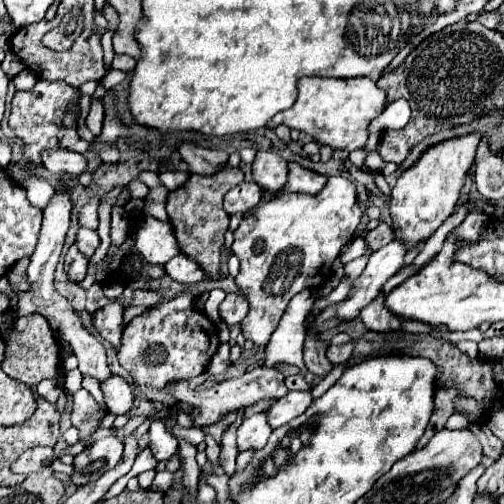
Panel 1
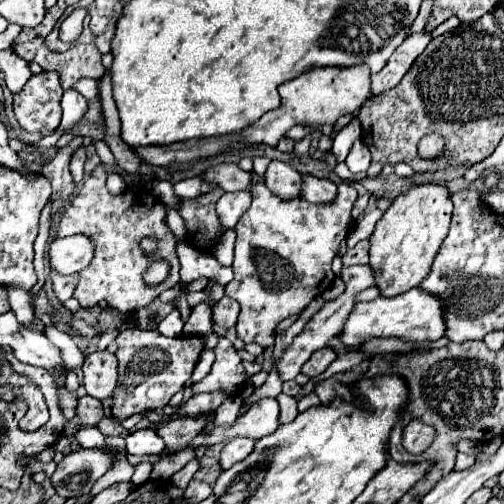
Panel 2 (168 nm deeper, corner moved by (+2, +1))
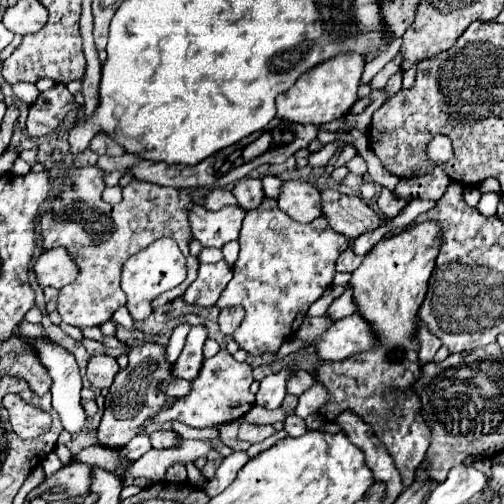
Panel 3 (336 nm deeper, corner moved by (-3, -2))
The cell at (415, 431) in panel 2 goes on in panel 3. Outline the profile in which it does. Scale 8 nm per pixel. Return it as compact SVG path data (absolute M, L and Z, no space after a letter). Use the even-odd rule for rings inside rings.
M431 220L415 224L413 228L409 226L401 234L383 238L375 248L371 248L363 264L353 272L351 288L353 298L359 304L359 314L379 330L379 346L341 362L325 362L315 374L331 392L329 402L319 410L319 414L333 420L341 410L349 408L367 420L393 456L405 486L413 484L413 472L417 464L421 464L431 440L431 430L419 414L419 398L411 392L411 384L421 366L417 358L419 346L413 336L417 328L417 312L427 294L427 284L441 242L443 228L439 222Z

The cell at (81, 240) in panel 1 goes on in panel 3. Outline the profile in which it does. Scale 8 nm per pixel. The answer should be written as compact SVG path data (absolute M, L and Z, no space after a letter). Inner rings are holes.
M53 248L41 254L41 258L35 264L35 274L43 288L63 288L79 276L79 266L71 258L67 248Z

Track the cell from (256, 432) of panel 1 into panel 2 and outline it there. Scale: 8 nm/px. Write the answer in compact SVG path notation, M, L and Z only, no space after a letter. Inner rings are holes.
M238 437L238 439L230 441L230 443L226 443L224 449L222 449L222 455L220 455L222 471L230 469L234 463L248 457L252 453L252 449L254 449L254 441L246 439L246 437Z

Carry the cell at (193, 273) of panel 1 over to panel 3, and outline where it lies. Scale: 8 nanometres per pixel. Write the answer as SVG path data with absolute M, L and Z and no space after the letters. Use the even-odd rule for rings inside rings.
M187 322L175 326L175 330L173 330L173 334L171 334L171 338L169 338L169 343L166 347L168 362L174 364L177 358L179 358L185 345L185 338L187 338L187 334L189 334L189 330L191 330L191 324L187 324Z

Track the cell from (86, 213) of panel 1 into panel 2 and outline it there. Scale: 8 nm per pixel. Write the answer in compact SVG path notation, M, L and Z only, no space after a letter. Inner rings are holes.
M96 165L72 203L64 207L60 225L56 229L56 237L78 233L94 241L94 257L90 265L80 271L80 281L72 295L74 299L78 299L82 309L96 307L100 301L106 301L108 307L130 313L134 309L150 305L162 291L178 285L178 241L166 225L166 205L158 201L158 197L154 197L148 187L128 187L124 193L112 195L106 187L106 171L102 169L102 165ZM144 237L154 237L158 241L158 249L154 253L142 253L140 241ZM154 259L166 259L172 265L170 277L156 287L146 287L142 275L148 263Z

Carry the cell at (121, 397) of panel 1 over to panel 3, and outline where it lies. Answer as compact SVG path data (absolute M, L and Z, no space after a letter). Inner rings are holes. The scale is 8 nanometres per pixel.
M93 356L87 364L87 380L99 392L107 390L113 384L117 372L119 372L119 364L111 356Z

